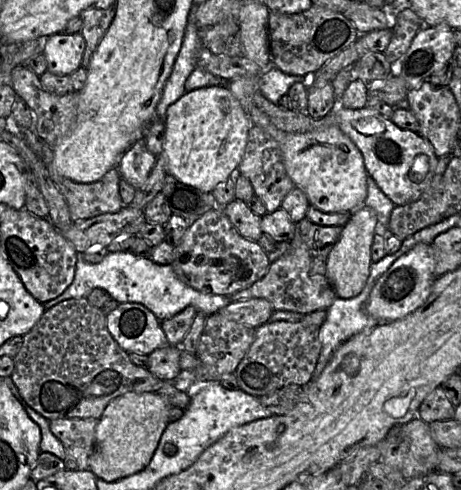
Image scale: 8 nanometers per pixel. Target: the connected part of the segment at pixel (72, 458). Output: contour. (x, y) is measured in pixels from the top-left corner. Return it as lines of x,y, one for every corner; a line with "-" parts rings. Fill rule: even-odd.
60,418
50,420
51,432
61,441
65,450
65,469
85,471
95,452
97,419

